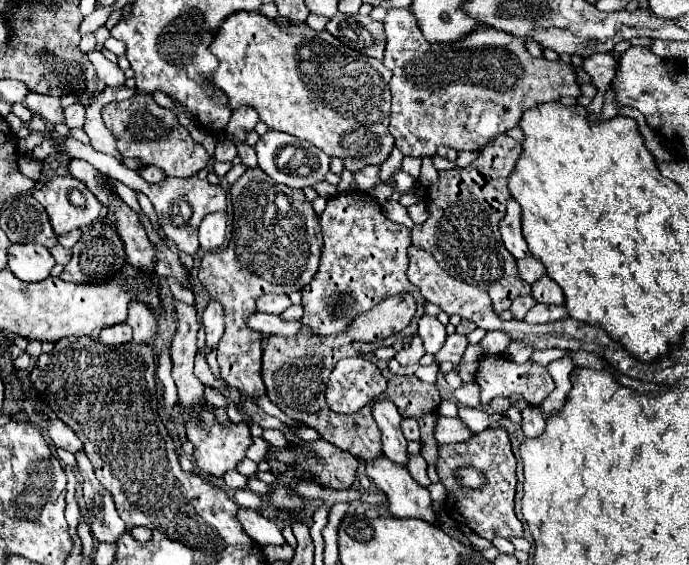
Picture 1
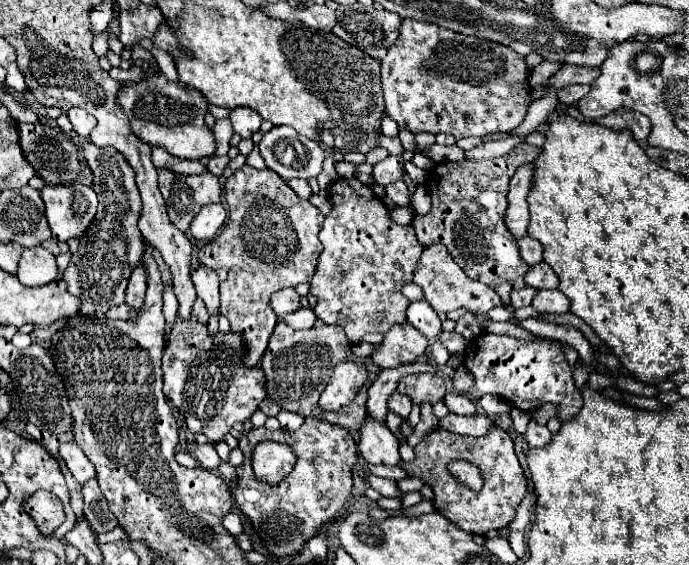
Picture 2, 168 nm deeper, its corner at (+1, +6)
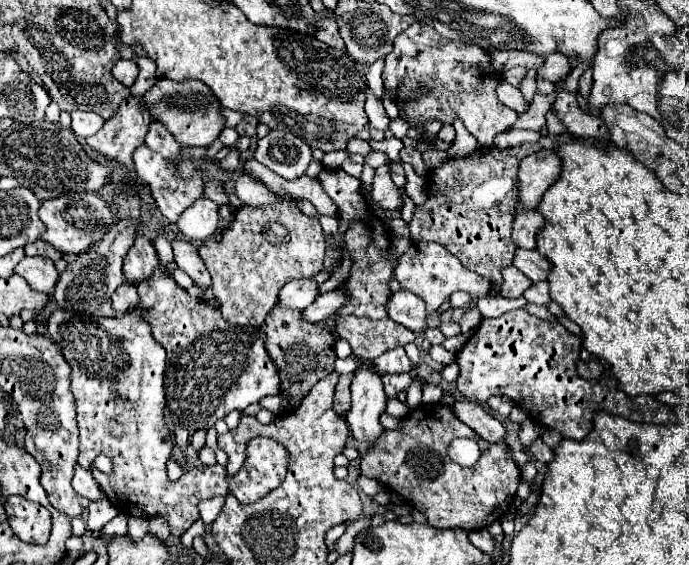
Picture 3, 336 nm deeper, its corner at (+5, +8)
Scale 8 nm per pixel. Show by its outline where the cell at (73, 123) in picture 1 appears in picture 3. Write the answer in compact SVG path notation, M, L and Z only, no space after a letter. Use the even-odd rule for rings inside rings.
M74 110L70 114L72 114L72 132L80 140L86 140L88 136L94 136L102 128L102 124L104 124L104 120L98 114L94 114L94 112Z

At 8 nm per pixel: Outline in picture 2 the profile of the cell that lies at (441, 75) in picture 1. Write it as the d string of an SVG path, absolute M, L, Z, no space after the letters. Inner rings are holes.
M404 18L398 40L382 60L382 94L386 100L386 112L398 122L398 126L408 128L412 134L444 132L460 140L518 128L532 102L528 72L524 56L516 54L508 46L480 40L476 36L462 36L430 22Z

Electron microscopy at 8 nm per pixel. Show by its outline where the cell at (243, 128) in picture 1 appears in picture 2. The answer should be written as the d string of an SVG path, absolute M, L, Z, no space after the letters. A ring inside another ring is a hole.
M234 108L230 112L230 120L234 132L242 138L252 138L252 134L258 132L262 124L262 116L258 116L258 112L254 112L252 108Z

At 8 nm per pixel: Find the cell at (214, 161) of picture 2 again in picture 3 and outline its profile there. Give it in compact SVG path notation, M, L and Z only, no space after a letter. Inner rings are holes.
M211 180L206 184L204 196L216 202L218 206L221 206L222 204L230 204L228 196L223 191L221 185L215 180Z

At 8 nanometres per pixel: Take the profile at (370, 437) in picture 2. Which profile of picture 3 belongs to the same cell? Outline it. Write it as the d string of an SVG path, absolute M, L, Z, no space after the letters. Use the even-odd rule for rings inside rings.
M358 360L358 368L356 368L354 380L352 380L352 408L346 414L346 422L352 430L352 436L358 442L374 444L384 434L384 426L380 424L380 416L384 414L384 410L386 410L386 394L382 390L382 380L378 378L378 374L374 374L372 364Z

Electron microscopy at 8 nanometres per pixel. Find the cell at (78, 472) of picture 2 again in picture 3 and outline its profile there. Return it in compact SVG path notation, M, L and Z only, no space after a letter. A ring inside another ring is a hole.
M76 466L74 478L72 478L72 486L74 486L76 494L80 494L80 496L84 496L84 498L88 498L88 500L104 498L98 482L96 482L94 476L92 476L92 470L88 470L88 468Z

